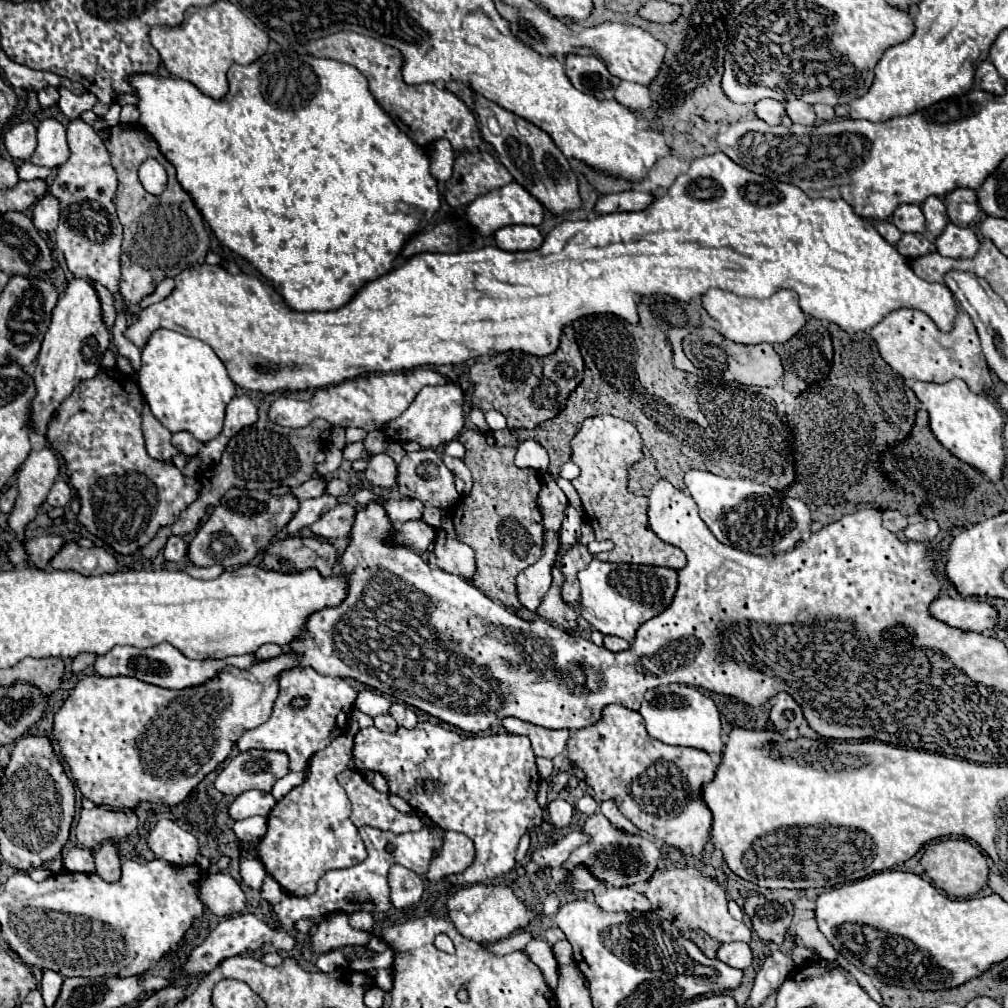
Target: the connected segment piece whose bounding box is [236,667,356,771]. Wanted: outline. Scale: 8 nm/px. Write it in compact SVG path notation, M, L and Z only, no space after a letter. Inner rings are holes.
M292 667L280 673L278 677L280 693L274 703L272 717L258 725L256 729L246 731L236 747L240 751L248 749L268 749L268 751L286 751L290 755L290 771L302 771L308 759L328 747L336 737L348 731L348 717L352 713L356 691L340 677L318 675L312 667ZM292 695L306 695L310 699L306 709L292 709Z

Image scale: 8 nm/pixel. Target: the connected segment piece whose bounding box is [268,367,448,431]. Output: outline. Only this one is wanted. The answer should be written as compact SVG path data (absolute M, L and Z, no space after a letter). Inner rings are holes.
M426 367L400 371L400 373L380 373L380 375L364 375L350 381L342 381L338 385L328 385L318 389L310 401L296 401L290 397L280 397L270 405L268 417L278 425L286 425L292 429L306 427L314 419L324 419L330 427L360 427L364 431L374 431L392 421L394 417L402 415L410 401L418 395L424 385L444 385L448 377Z

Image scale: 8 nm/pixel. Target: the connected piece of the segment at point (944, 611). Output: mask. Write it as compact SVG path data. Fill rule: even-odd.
M944 595L930 605L936 619L962 629L962 631L990 631L998 623L998 611L986 601L972 597L950 597Z

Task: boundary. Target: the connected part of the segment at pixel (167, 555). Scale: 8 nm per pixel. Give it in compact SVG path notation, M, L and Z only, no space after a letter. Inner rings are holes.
M172 535L172 537L168 539L166 547L164 547L164 559L178 563L178 561L182 561L184 557L186 557L186 543L184 543L180 537Z

